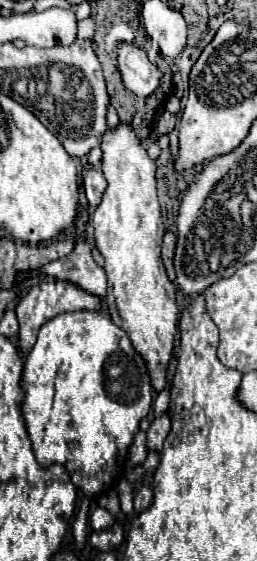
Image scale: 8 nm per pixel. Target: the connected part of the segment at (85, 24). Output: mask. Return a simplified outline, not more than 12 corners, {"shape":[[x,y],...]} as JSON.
{"shape":[[93,18],[77,22],[77,38],[91,40]]}

